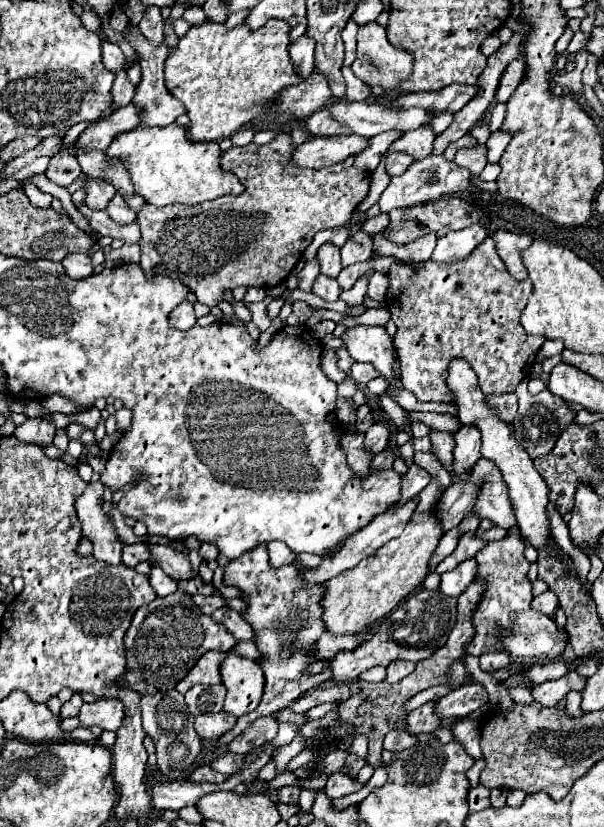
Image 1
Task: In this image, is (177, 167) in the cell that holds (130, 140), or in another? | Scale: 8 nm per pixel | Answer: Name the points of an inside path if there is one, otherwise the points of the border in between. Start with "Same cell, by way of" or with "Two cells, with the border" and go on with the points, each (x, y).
Same cell, by way of (136, 149)

